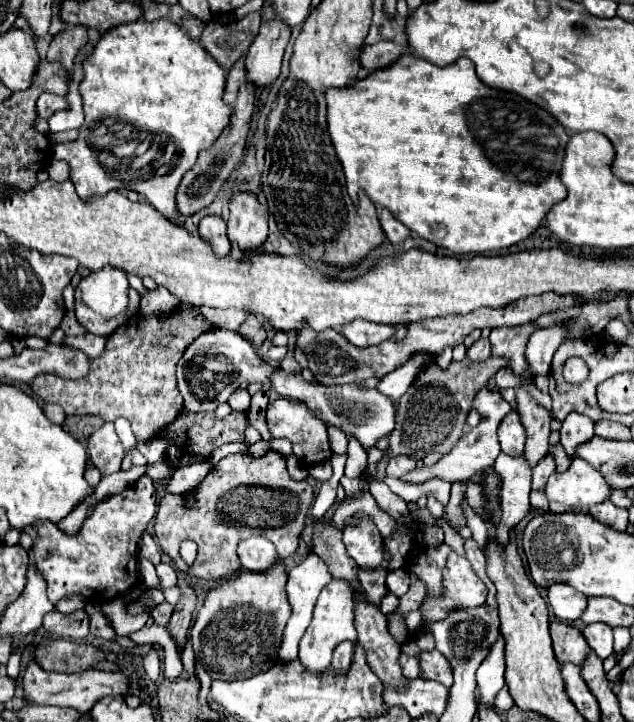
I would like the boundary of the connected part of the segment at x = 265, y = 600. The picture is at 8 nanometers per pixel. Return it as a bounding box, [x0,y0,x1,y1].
[190,564,290,680]

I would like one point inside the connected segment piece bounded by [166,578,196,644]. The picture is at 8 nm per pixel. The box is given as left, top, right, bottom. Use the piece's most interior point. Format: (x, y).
(182, 618)

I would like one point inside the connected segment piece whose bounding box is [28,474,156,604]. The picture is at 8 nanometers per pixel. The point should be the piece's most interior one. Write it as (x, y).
(99, 563)

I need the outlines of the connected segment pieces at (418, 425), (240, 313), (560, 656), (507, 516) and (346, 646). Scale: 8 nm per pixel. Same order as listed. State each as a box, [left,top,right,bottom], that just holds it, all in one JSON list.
[[364,358,508,484],[197,306,252,332],[550,620,588,664],[494,452,532,544],[332,642,354,670]]

